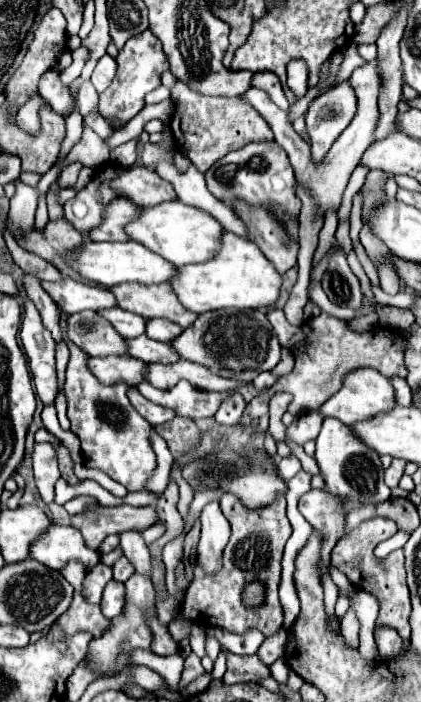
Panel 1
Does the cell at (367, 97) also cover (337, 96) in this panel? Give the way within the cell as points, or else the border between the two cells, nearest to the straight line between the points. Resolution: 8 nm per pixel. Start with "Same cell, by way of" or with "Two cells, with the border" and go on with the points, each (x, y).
Two cells, with the border (310, 144), (314, 161), (322, 162), (323, 158), (332, 148), (332, 145), (357, 115), (357, 97), (354, 89), (347, 82)

